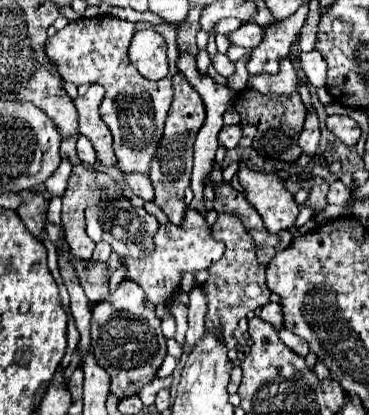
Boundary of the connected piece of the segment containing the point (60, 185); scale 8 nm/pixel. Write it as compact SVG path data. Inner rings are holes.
M62 160L61 165L57 167L57 171L45 181L45 189L51 197L61 197L65 193L67 187L67 179L72 171L72 165L69 160Z

